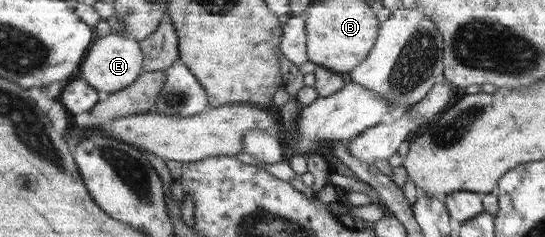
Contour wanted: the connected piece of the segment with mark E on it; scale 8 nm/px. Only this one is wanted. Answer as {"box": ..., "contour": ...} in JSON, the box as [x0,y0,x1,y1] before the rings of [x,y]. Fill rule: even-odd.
{"box":[80,33,145,94],"contour":[[[110,33],[94,40],[94,45],[91,45],[83,60],[80,75],[81,79],[91,84],[91,87],[109,94],[115,93],[138,81],[139,76],[144,72],[143,62],[145,61],[142,44],[138,40]]]}

